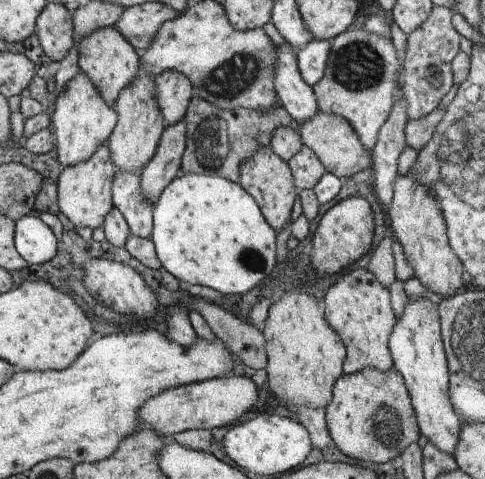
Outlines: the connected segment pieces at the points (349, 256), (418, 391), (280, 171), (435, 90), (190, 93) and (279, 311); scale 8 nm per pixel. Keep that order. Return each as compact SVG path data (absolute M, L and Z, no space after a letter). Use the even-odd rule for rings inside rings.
M360 196L343 199L322 216L312 240L311 264L320 279L342 272L370 250L374 237L374 215L370 204Z
M420 298L414 302L408 300L390 334L389 346L393 367L404 379L421 433L438 450L453 456L461 422L449 397L450 370L442 342L439 306L428 298Z
M262 144L252 157L243 162L239 173L239 183L256 200L264 218L267 218L272 227L278 231L284 230L290 224L298 190L295 188L289 164L280 158L269 144Z
M434 6L430 16L408 35L404 67L400 68L406 112L412 120L428 116L455 84L452 74L452 60L461 51L462 36L452 24L455 9Z
M174 70L164 71L154 78L156 86L156 100L163 111L166 126L172 126L185 118L188 106L193 96L195 96L192 80L188 80L184 74Z
M297 287L281 295L280 300L275 299L272 302L264 325L261 327L266 341L265 369L270 392L280 400L281 404L290 402L310 406L312 410L325 409L332 402L334 383L343 375L346 347L340 336L328 326L321 302L312 292L306 294Z

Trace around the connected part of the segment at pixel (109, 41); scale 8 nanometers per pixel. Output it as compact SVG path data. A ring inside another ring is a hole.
M102 27L90 32L88 36L80 38L78 44L78 64L81 72L95 83L97 90L113 106L120 92L138 76L140 53L135 50L130 42L116 27Z

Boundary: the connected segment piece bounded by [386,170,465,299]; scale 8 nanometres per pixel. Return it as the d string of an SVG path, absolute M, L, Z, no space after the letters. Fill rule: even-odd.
M414 170L397 176L392 204L387 208L386 216L389 232L402 244L406 260L414 270L414 277L418 278L428 290L440 294L444 299L463 289L462 273L465 270L450 246L445 214L435 193L418 182Z

